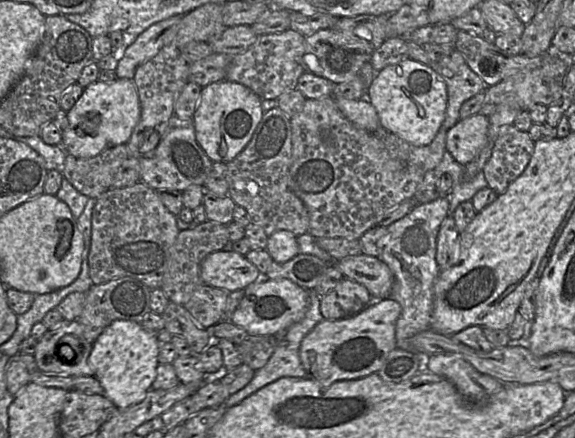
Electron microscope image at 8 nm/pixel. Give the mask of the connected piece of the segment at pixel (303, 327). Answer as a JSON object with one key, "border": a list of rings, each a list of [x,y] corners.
{"border":[[[315,290],[309,291],[309,305],[306,310],[304,317],[291,325],[283,341],[281,341],[268,360],[268,362],[261,369],[255,371],[255,374],[251,381],[241,390],[229,396],[229,398],[224,403],[224,408],[230,408],[239,404],[241,401],[257,392],[266,385],[273,383],[281,378],[285,377],[296,377],[296,378],[306,378],[307,373],[302,366],[299,356],[300,344],[303,338],[318,324],[323,320],[323,316],[320,311],[320,297],[315,293]]]}

